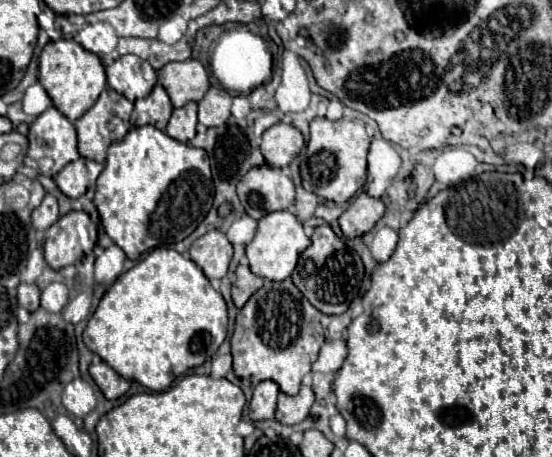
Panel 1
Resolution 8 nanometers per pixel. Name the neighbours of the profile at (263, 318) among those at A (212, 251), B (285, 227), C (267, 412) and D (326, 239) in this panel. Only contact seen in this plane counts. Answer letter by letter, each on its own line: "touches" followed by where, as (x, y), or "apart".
A: apart
B: touches (275, 280)
C: touches (273, 381)
D: touches (305, 296)

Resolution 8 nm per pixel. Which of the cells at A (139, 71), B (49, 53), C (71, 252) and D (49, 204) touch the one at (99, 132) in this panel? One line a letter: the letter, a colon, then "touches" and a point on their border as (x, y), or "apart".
A: touches (120, 93)
B: touches (91, 106)
C: apart
D: apart

